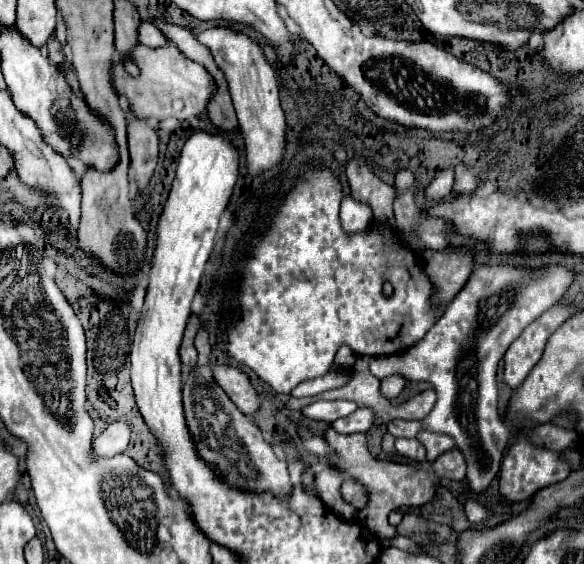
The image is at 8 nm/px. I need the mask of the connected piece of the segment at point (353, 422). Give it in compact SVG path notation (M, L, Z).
M358 408L354 414L336 420L332 426L340 432L340 434L356 434L356 432L368 432L372 428L372 420L374 414L368 408Z

